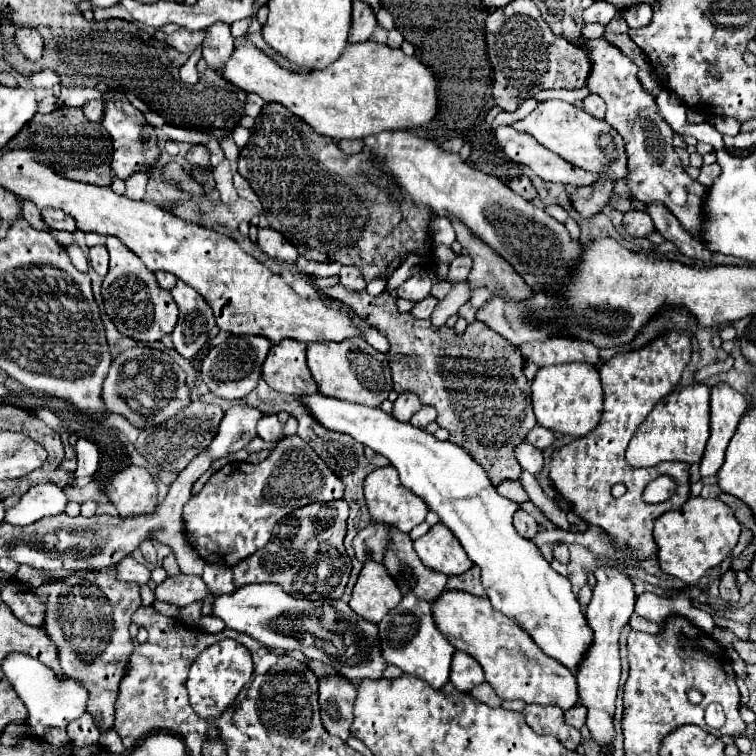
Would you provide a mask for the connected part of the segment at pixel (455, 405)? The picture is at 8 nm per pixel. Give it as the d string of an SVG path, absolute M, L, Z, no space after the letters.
M331 286L331 288L321 290L321 294L331 296L347 304L349 308L353 308L355 314L367 320L373 328L377 328L389 340L391 348L385 356L391 366L393 388L397 392L415 392L423 404L435 406L437 424L449 430L449 440L469 450L469 454L473 454L473 458L477 458L477 462L485 466L489 480L495 486L505 478L511 478L511 480L519 478L521 466L517 458L513 456L513 448L525 440L527 432L537 422L535 422L535 414L531 408L531 388L523 374L525 360L521 358L521 352L517 346L507 342L503 336L495 334L483 322L469 324L463 336L455 336L453 328L447 328L447 326L445 330L433 330L433 326L429 326L429 320L417 320L409 312L401 314L395 306L393 294L389 292L383 292L373 298L365 290L353 294L349 290L341 290L341 286Z

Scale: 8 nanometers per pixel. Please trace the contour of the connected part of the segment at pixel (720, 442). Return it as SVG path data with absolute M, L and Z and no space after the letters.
M717 382L711 388L711 436L701 460L701 476L713 476L719 472L727 444L747 408L745 396L729 384Z

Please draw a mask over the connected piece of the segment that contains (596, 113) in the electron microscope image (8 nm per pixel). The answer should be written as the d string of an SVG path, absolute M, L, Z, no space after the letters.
M589 94L585 100L583 100L583 110L587 112L587 114L591 114L593 118L597 118L597 120L605 120L605 102L603 102L603 98L601 96L597 96L597 94Z

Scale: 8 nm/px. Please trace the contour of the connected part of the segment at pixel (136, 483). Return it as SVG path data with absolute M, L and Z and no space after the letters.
M129 466L113 474L113 480L99 486L121 518L151 514L157 506L157 486L145 468Z

